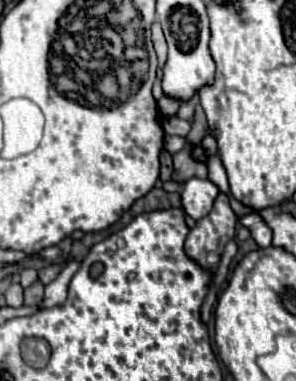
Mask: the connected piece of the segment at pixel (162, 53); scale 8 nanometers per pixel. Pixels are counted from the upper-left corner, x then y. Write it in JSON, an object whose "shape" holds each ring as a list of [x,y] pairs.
{"shape":[[[158,20],[152,24],[152,44],[154,44],[154,50],[158,54],[158,66],[162,68],[166,62],[166,40],[164,40],[164,34],[162,34]]]}

